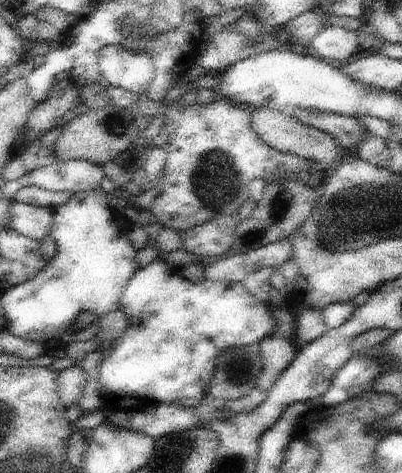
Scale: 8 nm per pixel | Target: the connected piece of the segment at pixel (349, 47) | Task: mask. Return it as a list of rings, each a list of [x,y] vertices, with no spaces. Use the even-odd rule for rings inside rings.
[[[325,26],[312,39],[309,50],[325,61],[349,59],[359,53],[360,31]]]

